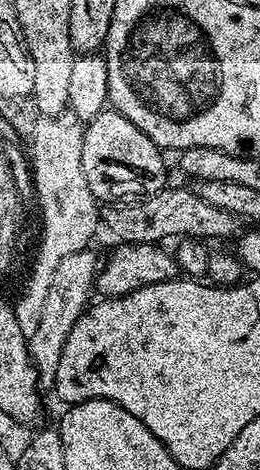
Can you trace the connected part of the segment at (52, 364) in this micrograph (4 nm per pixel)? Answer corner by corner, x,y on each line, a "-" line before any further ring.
91,250
74,252
61,258
57,270
53,270
49,295
45,297
45,307
41,313
41,323
29,336
31,361
35,363
35,373
39,375
40,389
56,387
57,366
61,366
61,350
65,346
65,338
69,338
69,330
73,330
77,318
81,318
89,307
96,275
97,263
95,264
95,256

